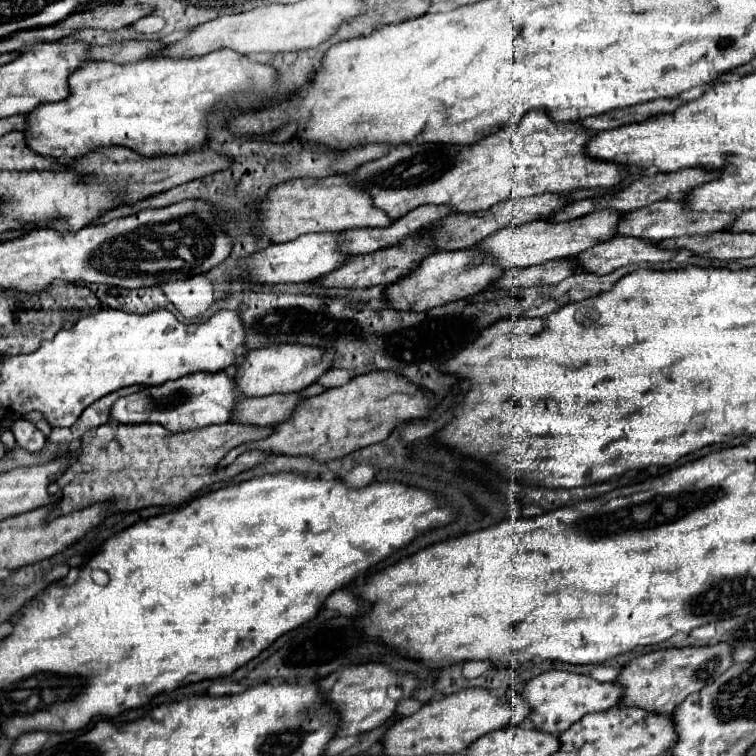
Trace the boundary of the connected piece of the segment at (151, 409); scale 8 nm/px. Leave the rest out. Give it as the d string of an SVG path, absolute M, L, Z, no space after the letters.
M197 372L181 376L177 380L143 388L131 396L123 396L113 402L109 416L121 424L143 424L157 422L173 432L185 432L185 428L201 428L209 424L225 424L231 418L231 410L241 398L237 384L225 372L209 374Z

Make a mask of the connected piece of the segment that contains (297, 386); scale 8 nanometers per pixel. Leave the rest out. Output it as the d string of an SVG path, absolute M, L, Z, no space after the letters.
M277 344L259 350L249 350L241 360L241 364L237 364L235 376L245 396L289 394L289 392L301 392L303 388L311 386L321 374L325 374L331 368L331 362L333 362L333 352L325 352L323 348Z

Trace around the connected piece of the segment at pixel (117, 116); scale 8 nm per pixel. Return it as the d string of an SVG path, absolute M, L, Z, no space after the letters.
M217 50L211 52L207 56L201 58L145 58L145 60L137 60L137 62L129 62L129 64L115 64L115 62L89 62L85 64L85 68L77 68L77 72L73 72L73 78L69 78L69 88L73 88L73 96L69 96L69 100L61 100L57 104L43 104L41 108L35 108L33 112L25 114L29 116L29 128L25 128L25 138L29 140L29 146L39 154L39 156L53 156L55 160L71 160L73 156L81 156L83 152L91 152L91 150L99 150L99 148L111 148L111 146L123 146L123 148L131 148L135 152L139 152L141 156L163 156L163 154L183 154L189 150L199 150L205 146L205 116L207 110L211 108L219 108L225 98L229 94L233 94L233 90L245 90L245 88L253 88L265 96L271 96L273 86L277 84L275 80L275 70L269 64L261 64L261 62L251 62L245 56L233 52L233 50Z

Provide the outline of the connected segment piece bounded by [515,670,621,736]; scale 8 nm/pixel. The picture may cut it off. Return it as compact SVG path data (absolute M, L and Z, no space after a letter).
M563 670L543 672L543 674L531 678L523 690L515 690L515 692L517 692L517 696L527 700L527 704L531 708L529 720L533 722L533 726L537 730L549 732L553 736L559 736L561 732L565 732L571 724L575 724L589 712L601 712L601 710L609 710L609 708L617 706L619 696L621 696L619 686L613 682L601 684L601 682L591 680L589 676L571 674L571 672L563 672Z

